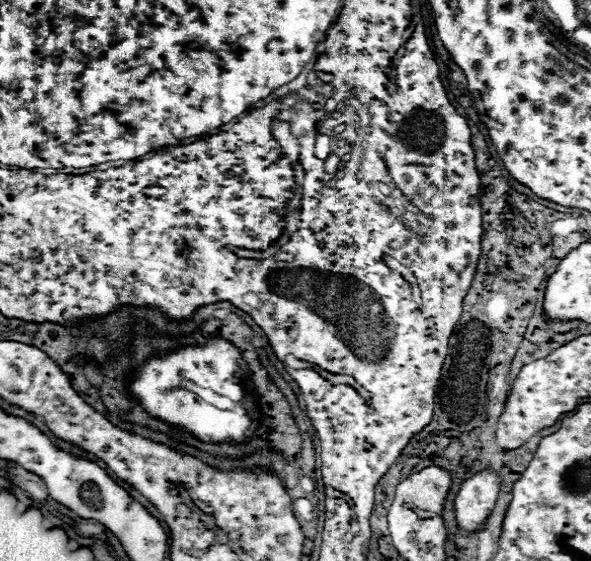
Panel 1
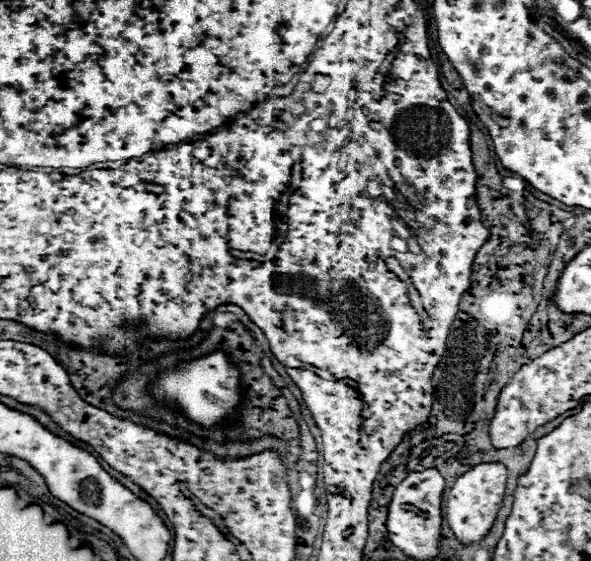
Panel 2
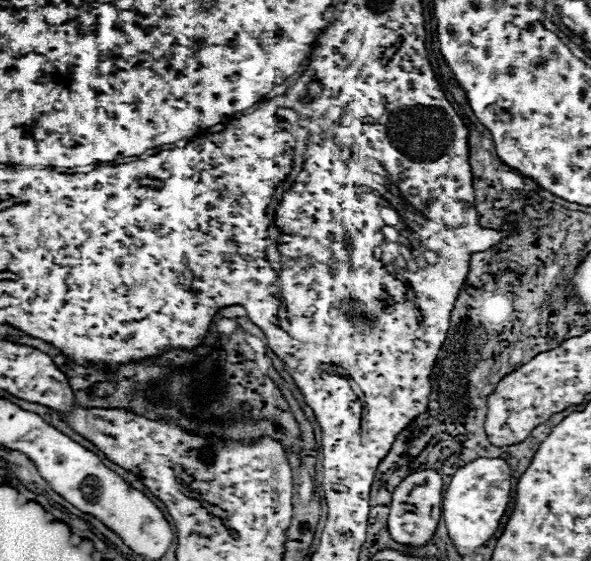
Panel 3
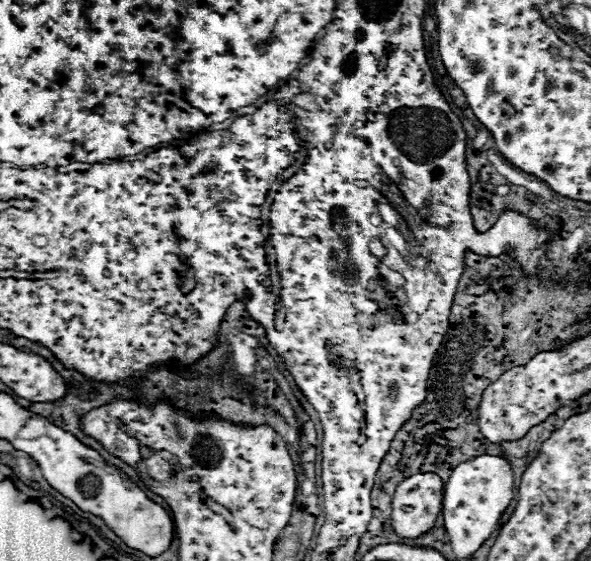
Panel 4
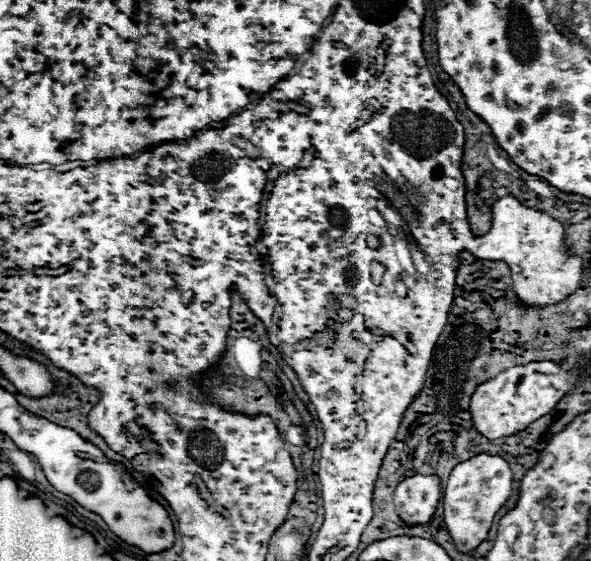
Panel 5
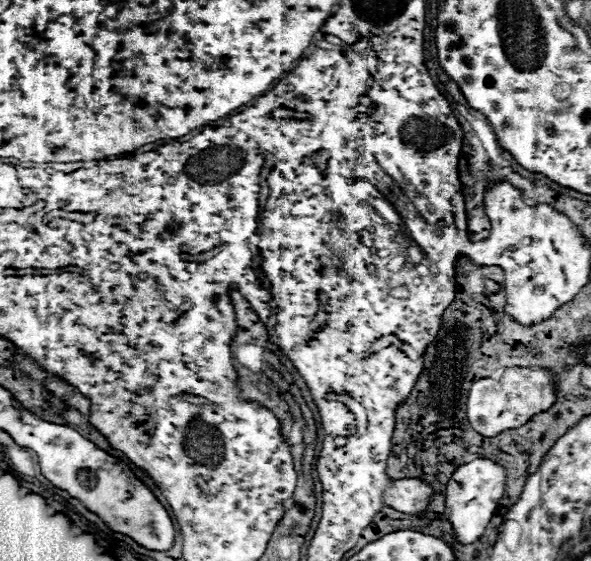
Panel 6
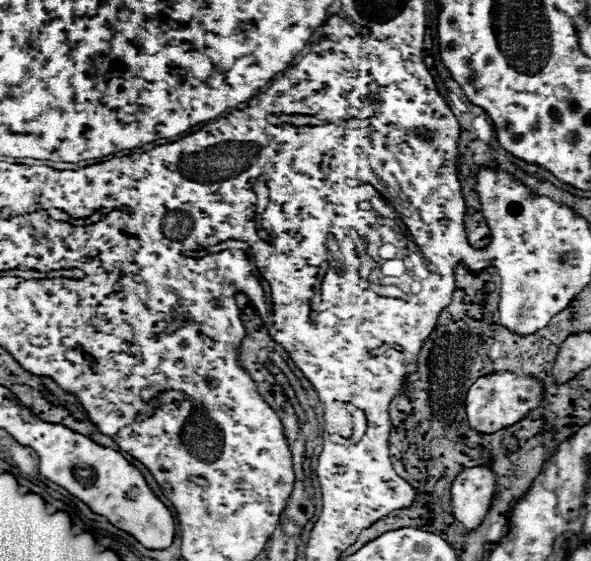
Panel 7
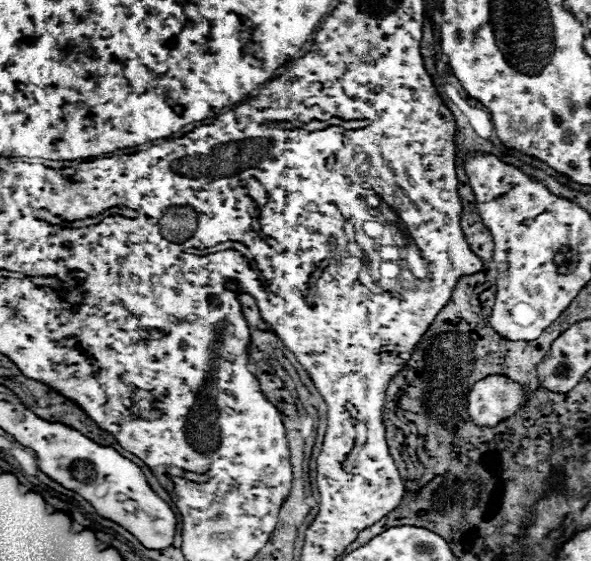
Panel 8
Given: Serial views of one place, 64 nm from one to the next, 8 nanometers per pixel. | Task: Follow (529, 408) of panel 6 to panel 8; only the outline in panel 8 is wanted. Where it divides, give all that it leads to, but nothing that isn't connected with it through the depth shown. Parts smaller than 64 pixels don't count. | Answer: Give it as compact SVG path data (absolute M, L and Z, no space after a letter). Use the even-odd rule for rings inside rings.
M494 374L478 380L468 394L468 414L476 426L498 426L526 402L524 386L508 376Z

